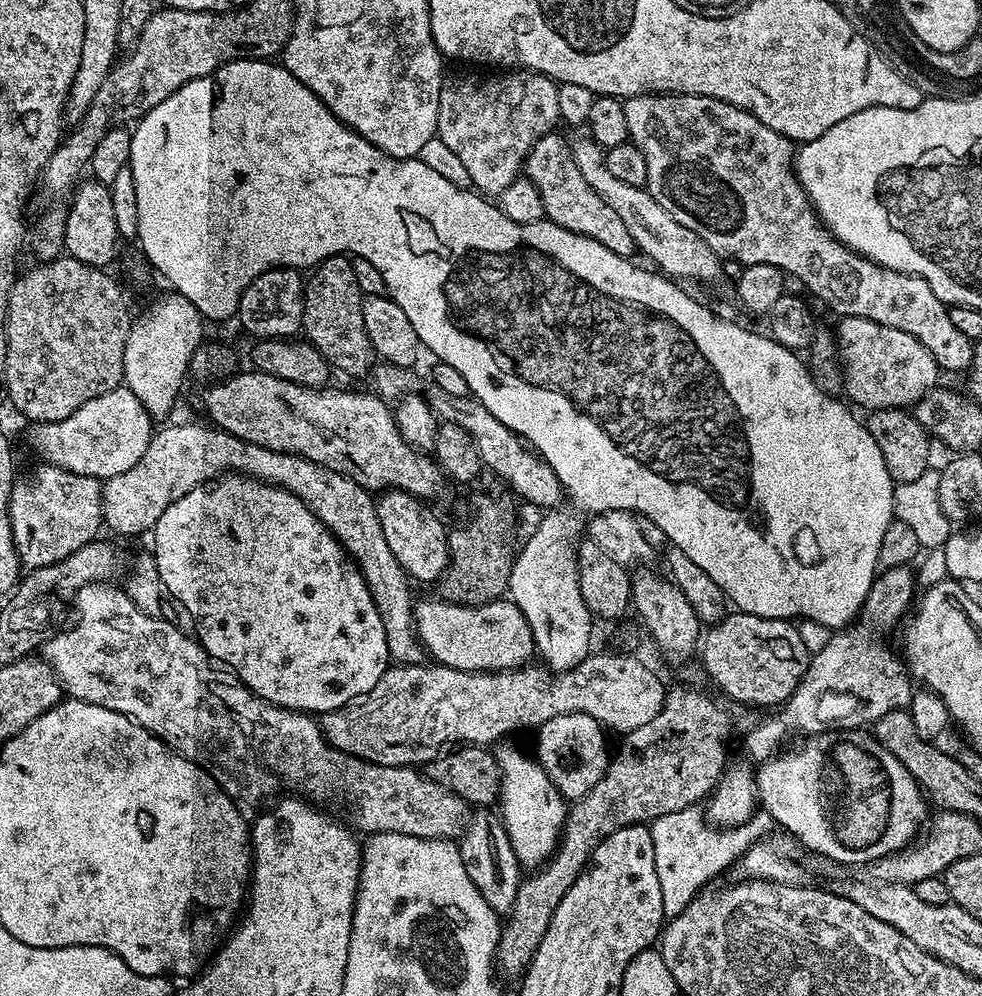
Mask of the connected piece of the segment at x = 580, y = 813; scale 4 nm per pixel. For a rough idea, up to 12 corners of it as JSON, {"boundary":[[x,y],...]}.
{"boundary":[[669,687],[521,879],[495,967],[523,977],[603,840],[699,805],[728,712]]}

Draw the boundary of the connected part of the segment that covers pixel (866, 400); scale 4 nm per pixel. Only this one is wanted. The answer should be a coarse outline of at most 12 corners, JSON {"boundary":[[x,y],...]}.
{"boundary":[[845,316],[853,405],[908,410],[942,369],[906,330]]}

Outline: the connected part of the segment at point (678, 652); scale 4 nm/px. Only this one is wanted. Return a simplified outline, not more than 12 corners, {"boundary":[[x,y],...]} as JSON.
{"boundary":[[631,573],[655,650],[690,659],[702,622],[667,575]]}

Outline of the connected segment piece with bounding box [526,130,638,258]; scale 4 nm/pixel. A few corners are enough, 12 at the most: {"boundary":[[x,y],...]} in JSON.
{"boundary":[[553,130],[532,147],[527,179],[545,217],[614,254],[638,249],[622,218],[582,178]]}

